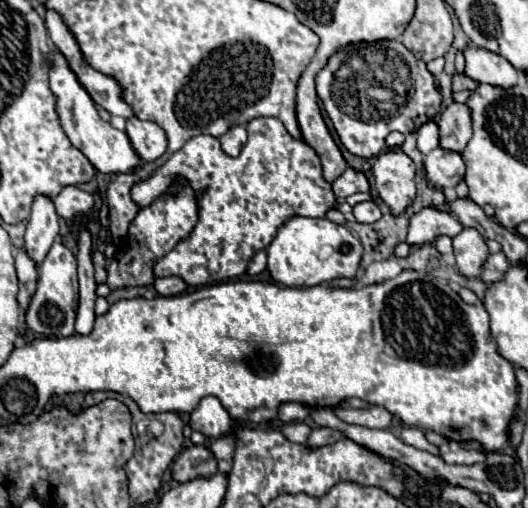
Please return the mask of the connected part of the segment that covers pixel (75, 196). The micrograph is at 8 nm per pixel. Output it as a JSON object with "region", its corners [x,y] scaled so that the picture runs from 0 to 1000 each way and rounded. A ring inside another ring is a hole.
{"region":[[[150,368],[119,372],[100,400],[104,400],[108,423],[119,431],[138,431],[146,423],[169,423],[176,419],[176,407],[180,407],[176,384]]]}

